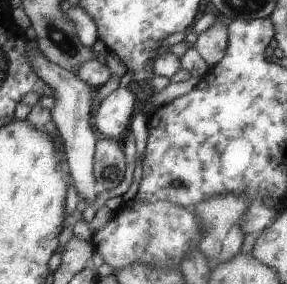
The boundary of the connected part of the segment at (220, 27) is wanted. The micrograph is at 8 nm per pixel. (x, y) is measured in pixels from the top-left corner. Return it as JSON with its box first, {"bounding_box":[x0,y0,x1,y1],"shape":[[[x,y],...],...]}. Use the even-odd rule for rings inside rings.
{"bounding_box":[193,19,229,67],"shape":[[[218,19],[217,22],[202,31],[200,36],[193,38],[194,48],[200,53],[209,67],[217,65],[226,54],[229,34],[226,25]]]}

